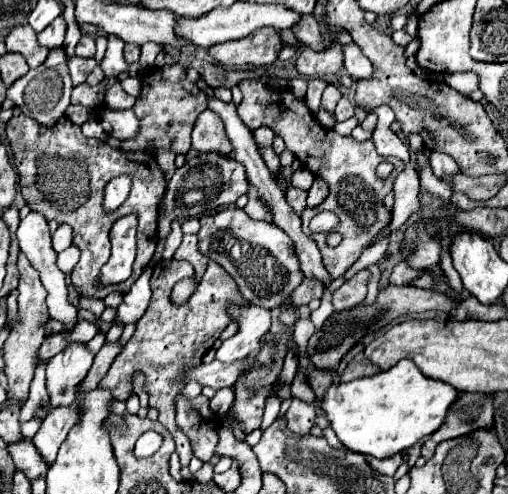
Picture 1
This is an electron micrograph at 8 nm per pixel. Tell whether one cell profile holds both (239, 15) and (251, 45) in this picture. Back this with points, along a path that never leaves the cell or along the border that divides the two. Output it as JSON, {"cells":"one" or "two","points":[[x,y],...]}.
{"cells":"two","points":[[209,49],[216,44],[241,40],[246,38],[246,36],[251,36],[252,32],[255,32],[258,28],[274,27],[280,29],[281,31]]}

